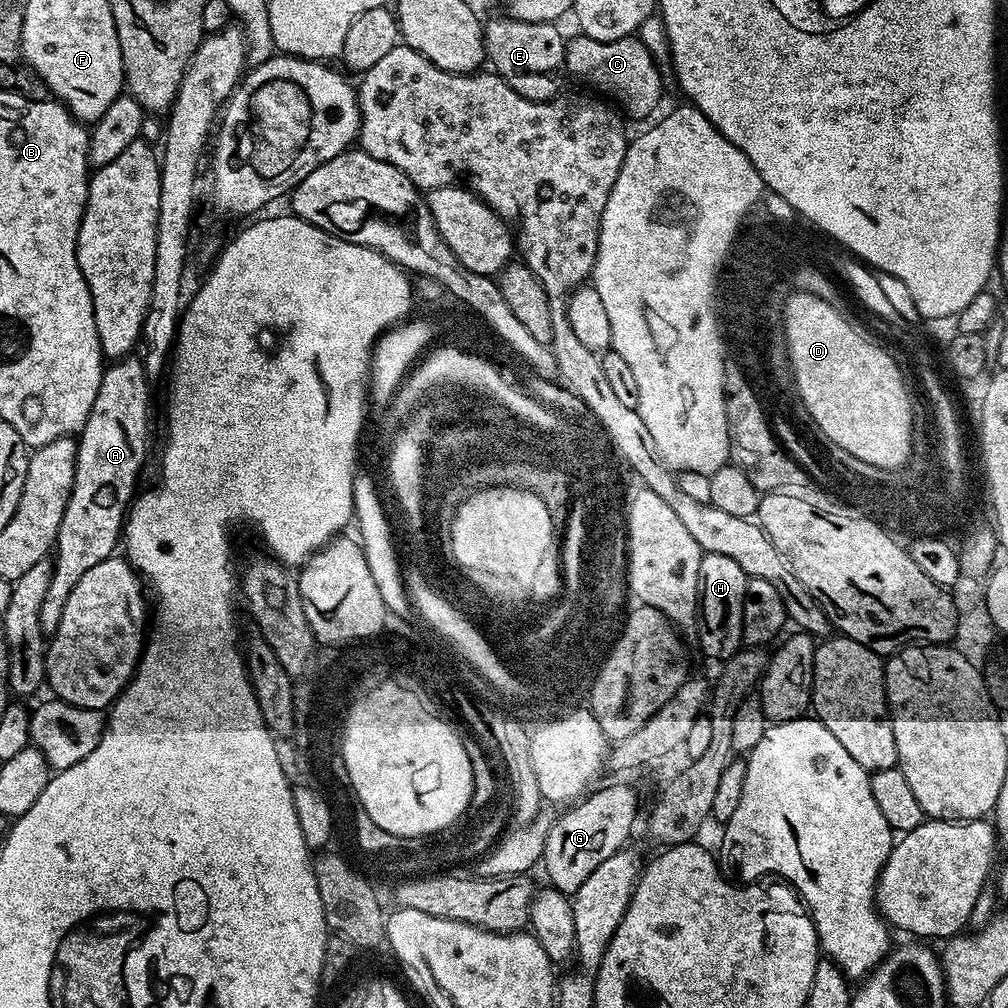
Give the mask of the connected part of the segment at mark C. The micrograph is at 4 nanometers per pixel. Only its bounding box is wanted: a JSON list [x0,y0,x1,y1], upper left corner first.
[565,34,662,120]

